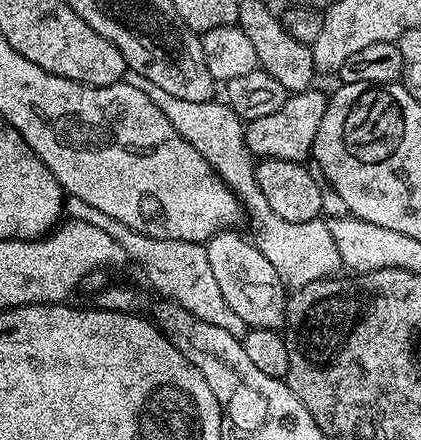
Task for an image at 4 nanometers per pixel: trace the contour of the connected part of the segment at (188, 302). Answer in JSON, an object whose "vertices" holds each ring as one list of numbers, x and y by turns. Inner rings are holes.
{"vertices":[[68,196,65,199,65,213,73,220,89,222,98,230,106,231,110,238,114,238,122,246,125,257,140,266,147,280,160,292,158,294,163,299,172,300,182,306,190,314,194,314,196,320,209,322,210,325,221,327,222,330,227,330,235,337,243,339,248,327,242,322,242,318,227,305,222,290,219,289,218,281,211,273,210,262,206,258,203,245,182,242,178,239,150,238,130,226,123,225,110,214,87,205,82,198]]}

